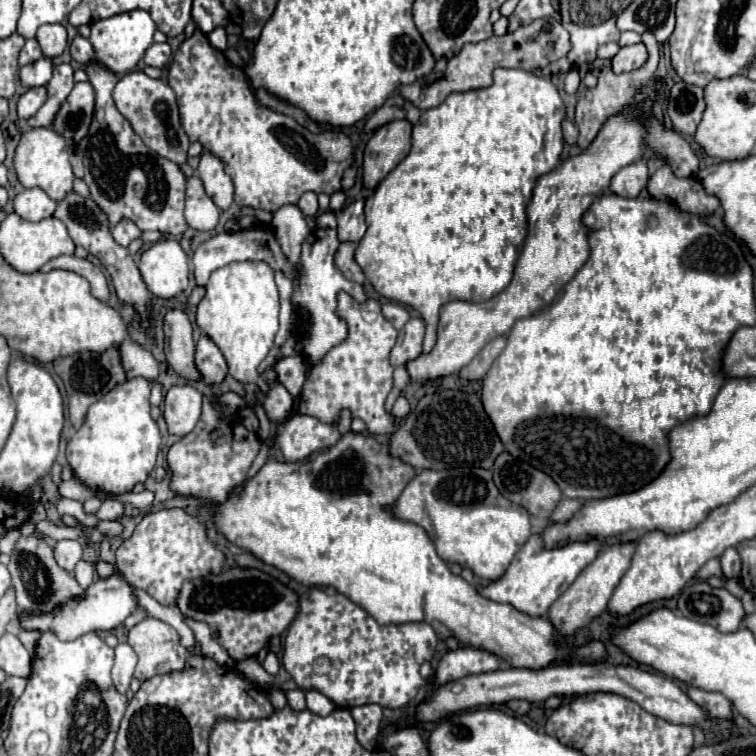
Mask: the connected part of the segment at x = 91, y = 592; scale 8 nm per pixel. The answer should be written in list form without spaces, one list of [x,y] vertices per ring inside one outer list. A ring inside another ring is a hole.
[[[114,575],[110,579],[98,579],[86,589],[80,601],[70,601],[68,605],[58,609],[54,615],[24,615],[20,619],[20,625],[24,629],[40,629],[40,631],[52,629],[60,639],[76,639],[88,631],[110,631],[124,625],[124,619],[136,607],[138,605],[132,597],[132,585],[128,585],[122,575]]]

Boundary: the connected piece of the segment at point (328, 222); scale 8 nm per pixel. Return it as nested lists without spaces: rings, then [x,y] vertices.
[[[326,211],[326,213],[320,213],[316,215],[316,227],[318,229],[334,229],[336,227],[336,217],[332,211]]]

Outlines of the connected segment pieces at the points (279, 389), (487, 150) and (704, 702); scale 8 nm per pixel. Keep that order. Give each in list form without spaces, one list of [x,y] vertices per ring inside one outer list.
[[[274,367],[266,373],[266,381],[270,383],[270,393],[266,395],[264,399],[264,409],[266,409],[266,417],[274,423],[280,423],[280,421],[286,421],[292,413],[292,405],[294,405],[294,399],[292,395],[276,381],[276,373],[274,373]]]
[[[496,69],[492,73],[494,83],[484,89],[474,89],[466,93],[452,93],[444,99],[442,105],[432,107],[428,111],[422,111],[418,123],[412,129],[412,149],[408,157],[376,187],[376,191],[366,199],[366,223],[368,231],[362,237],[362,241],[356,247],[354,259],[362,267],[364,275],[368,281],[374,285],[374,289],[392,301],[398,301],[402,305],[408,305],[416,309],[422,319],[426,321],[426,339],[424,339],[424,353],[430,353],[434,343],[436,343],[436,325],[438,325],[438,313],[440,307],[450,303],[450,301],[470,301],[470,303],[480,303],[488,301],[496,293],[500,293],[512,279],[514,263],[520,255],[524,237],[528,233],[528,223],[526,223],[526,205],[532,199],[532,191],[536,185],[536,179],[548,171],[552,171],[560,163],[560,153],[564,147],[562,139],[562,119],[566,117],[564,103],[560,99],[558,89],[552,85],[552,81],[538,77],[532,71],[524,69]]]
[[[688,685],[686,695],[692,701],[696,701],[702,709],[706,709],[712,717],[720,717],[720,719],[732,717],[732,705],[722,693],[710,693],[710,691],[704,691],[704,689]]]

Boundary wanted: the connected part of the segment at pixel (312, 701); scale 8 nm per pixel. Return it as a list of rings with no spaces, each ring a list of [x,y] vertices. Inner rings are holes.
[[[318,691],[306,693],[306,705],[308,705],[308,711],[312,711],[314,715],[320,715],[320,717],[326,717],[334,711],[334,703]]]

